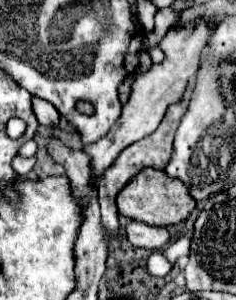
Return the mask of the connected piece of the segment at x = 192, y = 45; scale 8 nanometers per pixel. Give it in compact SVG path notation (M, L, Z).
M203 21L185 23L185 25L179 25L179 27L167 31L163 41L159 43L159 47L165 53L165 59L161 61L161 65L153 65L145 75L135 77L131 97L123 105L123 113L121 113L119 121L111 127L111 131L101 141L85 147L85 153L91 155L91 165L93 165L97 179L117 159L117 155L125 147L129 147L131 143L151 135L159 127L159 123L161 123L161 119L163 119L163 115L165 115L165 111L171 103L181 101L181 95L187 87L189 77L193 77L195 71L199 69L201 51L207 47L207 41L209 41L209 29Z

